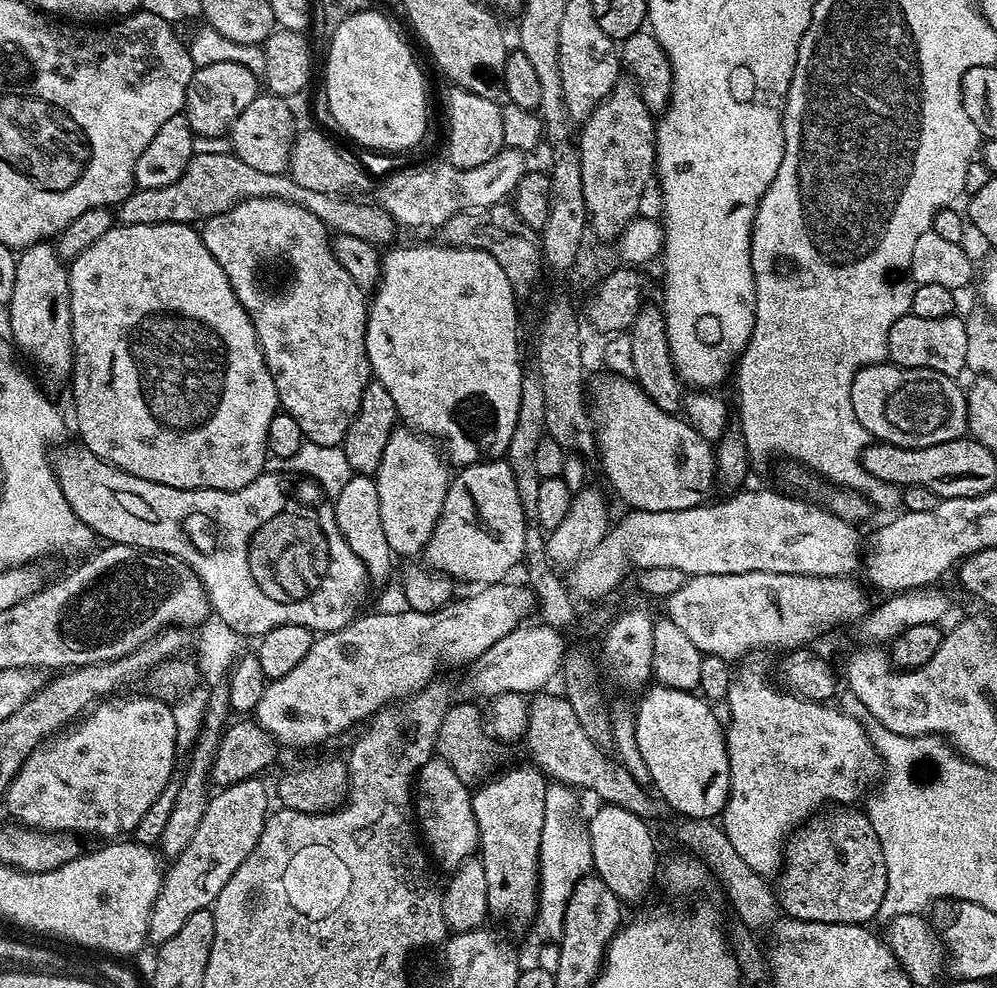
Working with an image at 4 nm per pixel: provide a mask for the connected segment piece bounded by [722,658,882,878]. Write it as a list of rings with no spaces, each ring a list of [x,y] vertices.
[[[756,658],[745,659],[741,663],[745,664],[735,669],[726,697],[730,794],[722,813],[722,827],[734,850],[738,850],[739,856],[746,861],[746,866],[765,878],[772,878],[782,867],[786,841],[815,813],[812,811],[828,803],[834,804],[832,806],[855,805],[855,800],[867,790],[868,784],[877,783],[882,761],[872,744],[869,729],[863,728],[857,717],[831,703],[805,700],[803,696],[781,690],[768,681],[767,670],[752,659]]]

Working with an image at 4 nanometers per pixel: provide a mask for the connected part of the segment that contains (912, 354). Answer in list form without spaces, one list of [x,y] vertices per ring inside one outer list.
[[[953,314],[946,318],[918,318],[914,315],[906,315],[898,318],[894,326],[890,326],[888,335],[888,360],[897,364],[900,368],[921,368],[922,370],[934,370],[938,374],[946,374],[953,378],[959,377],[960,371],[968,368],[966,362],[966,326],[959,315]]]

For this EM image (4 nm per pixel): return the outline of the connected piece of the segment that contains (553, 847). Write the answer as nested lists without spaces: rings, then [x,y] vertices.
[[[549,783],[546,790],[546,810],[542,818],[540,843],[540,897],[536,900],[536,936],[540,940],[559,941],[564,934],[566,906],[574,886],[593,871],[590,838],[585,823],[576,818],[577,793],[560,783]]]

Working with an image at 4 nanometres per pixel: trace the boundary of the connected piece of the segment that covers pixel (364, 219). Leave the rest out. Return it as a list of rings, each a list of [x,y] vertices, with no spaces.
[[[226,150],[197,151],[187,164],[187,170],[182,177],[168,186],[133,191],[123,203],[117,205],[116,218],[119,223],[126,225],[189,224],[226,212],[242,200],[260,197],[274,197],[298,205],[318,217],[325,227],[332,229],[337,235],[350,234],[351,237],[362,238],[363,241],[370,241],[377,246],[388,246],[395,241],[392,239],[396,236],[398,224],[381,206],[350,202],[346,200],[347,197],[338,194],[309,190],[294,182],[291,175],[265,174]]]

